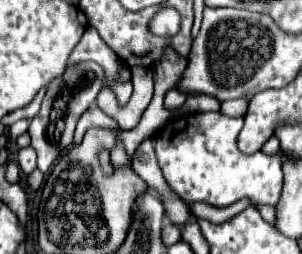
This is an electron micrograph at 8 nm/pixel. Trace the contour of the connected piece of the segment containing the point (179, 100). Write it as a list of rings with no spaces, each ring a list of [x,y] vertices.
[[[171,89],[171,91],[165,93],[164,105],[167,109],[175,109],[175,107],[181,107],[181,105],[185,103],[185,99],[187,99],[187,97],[185,97],[181,91]]]

